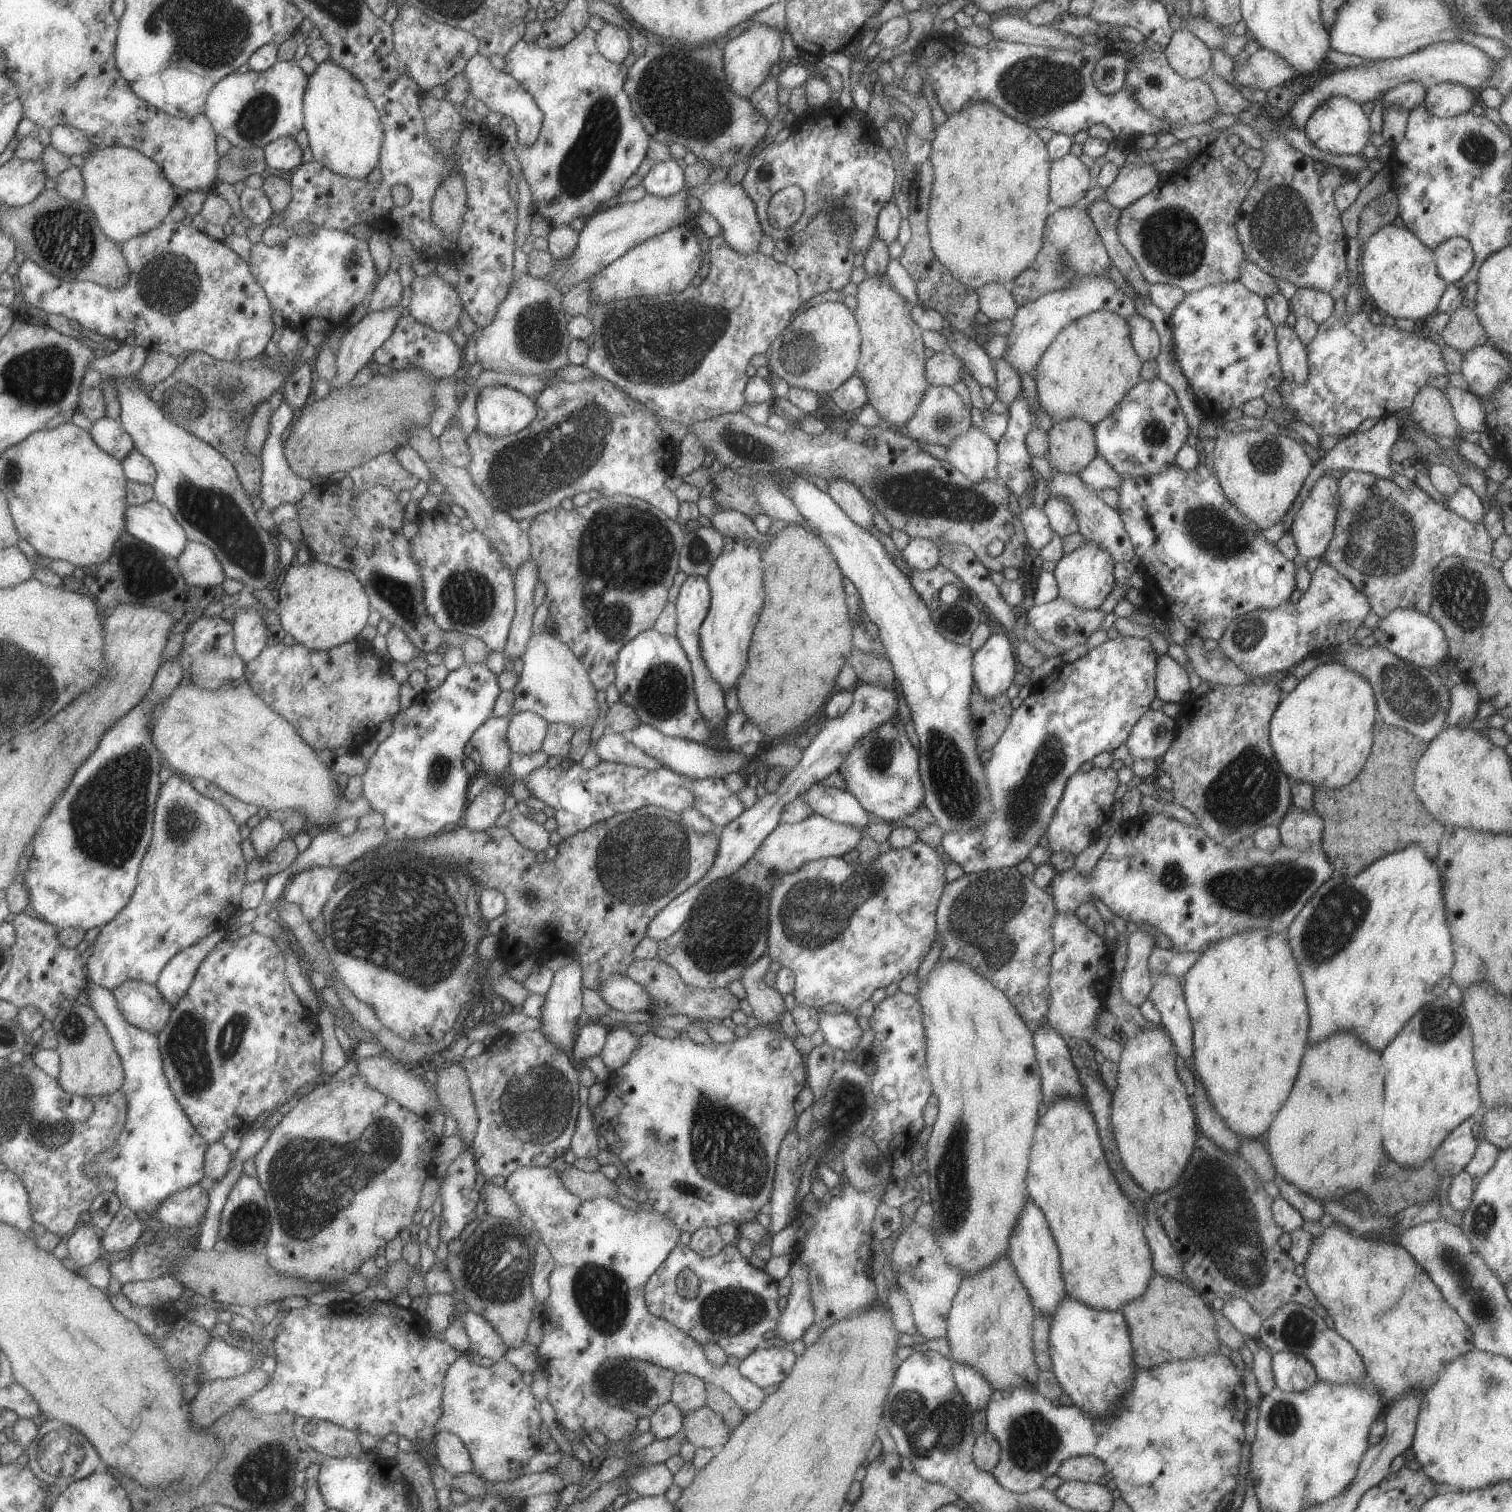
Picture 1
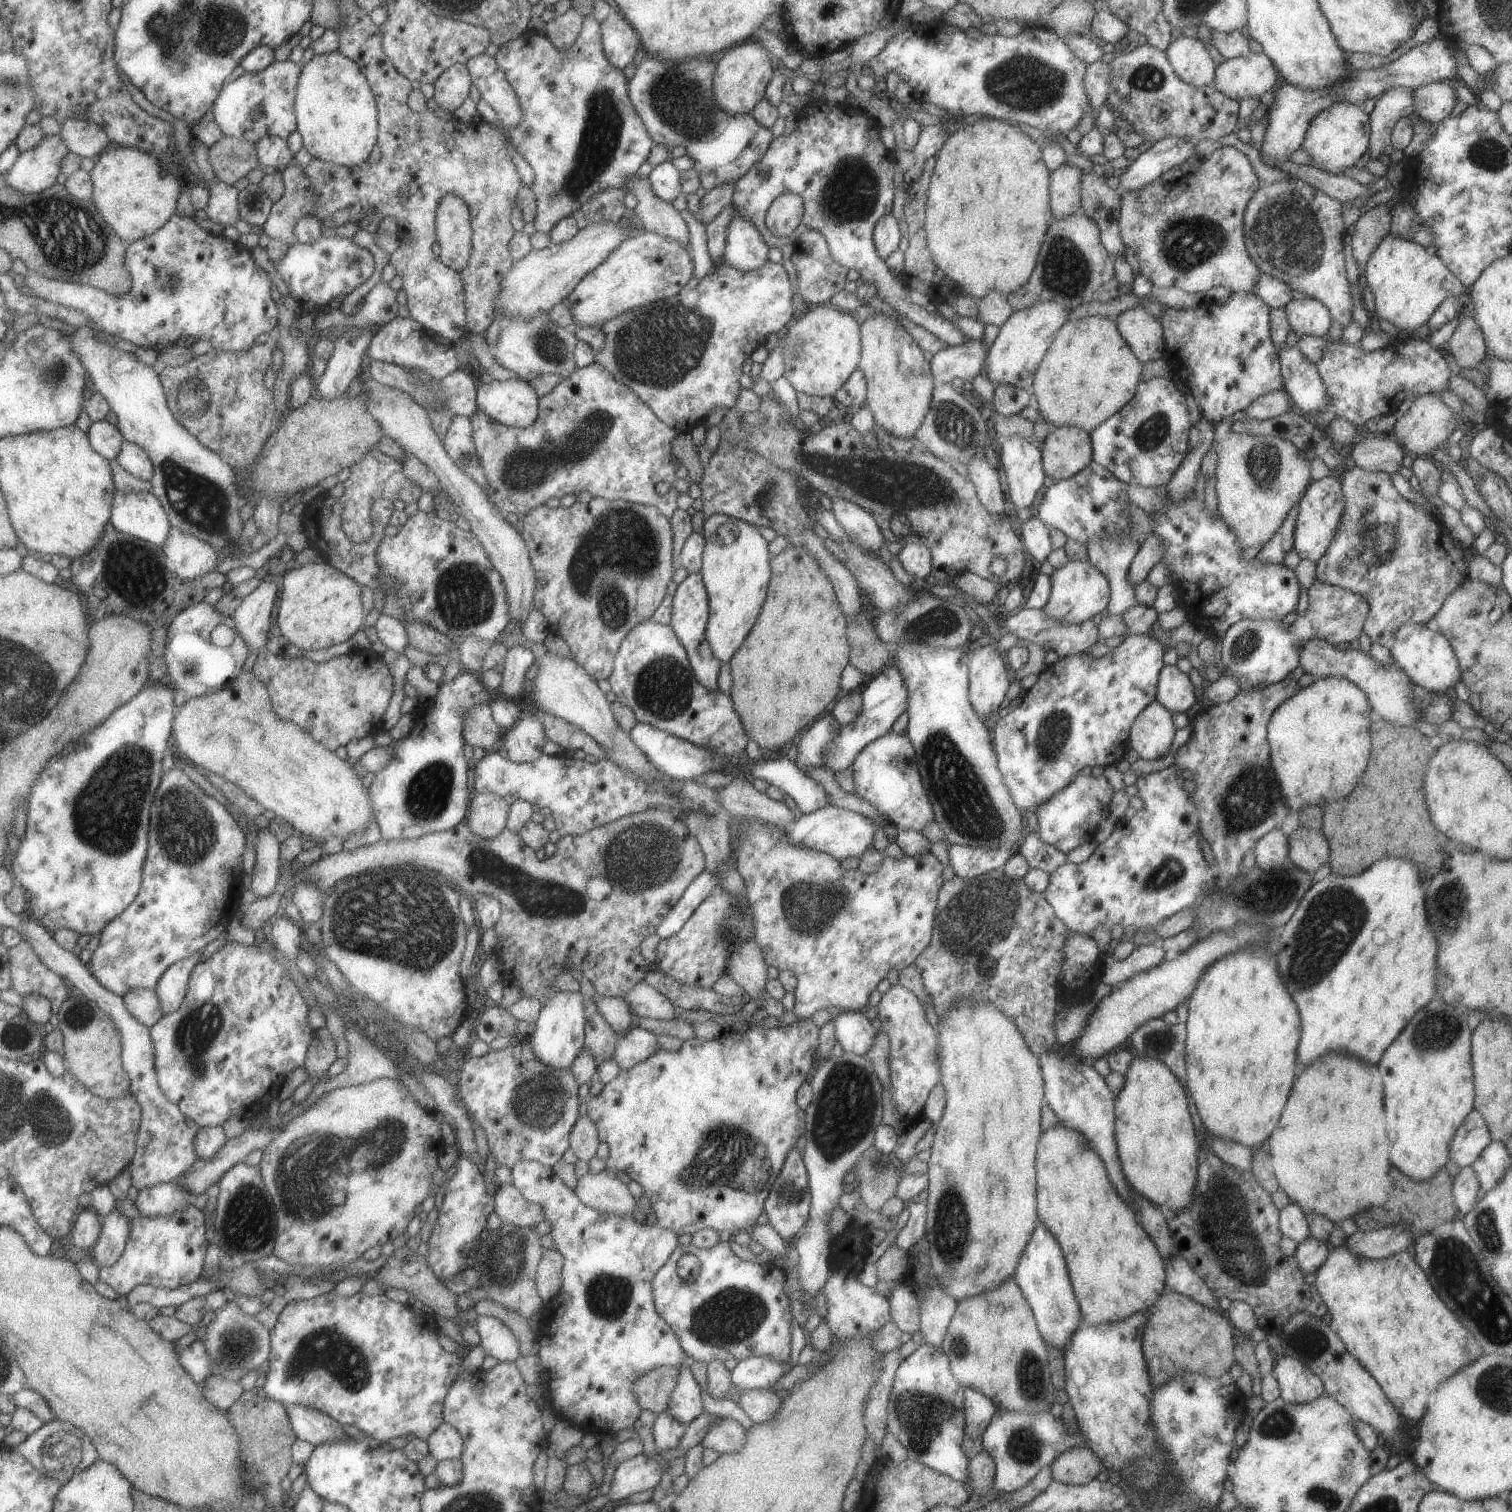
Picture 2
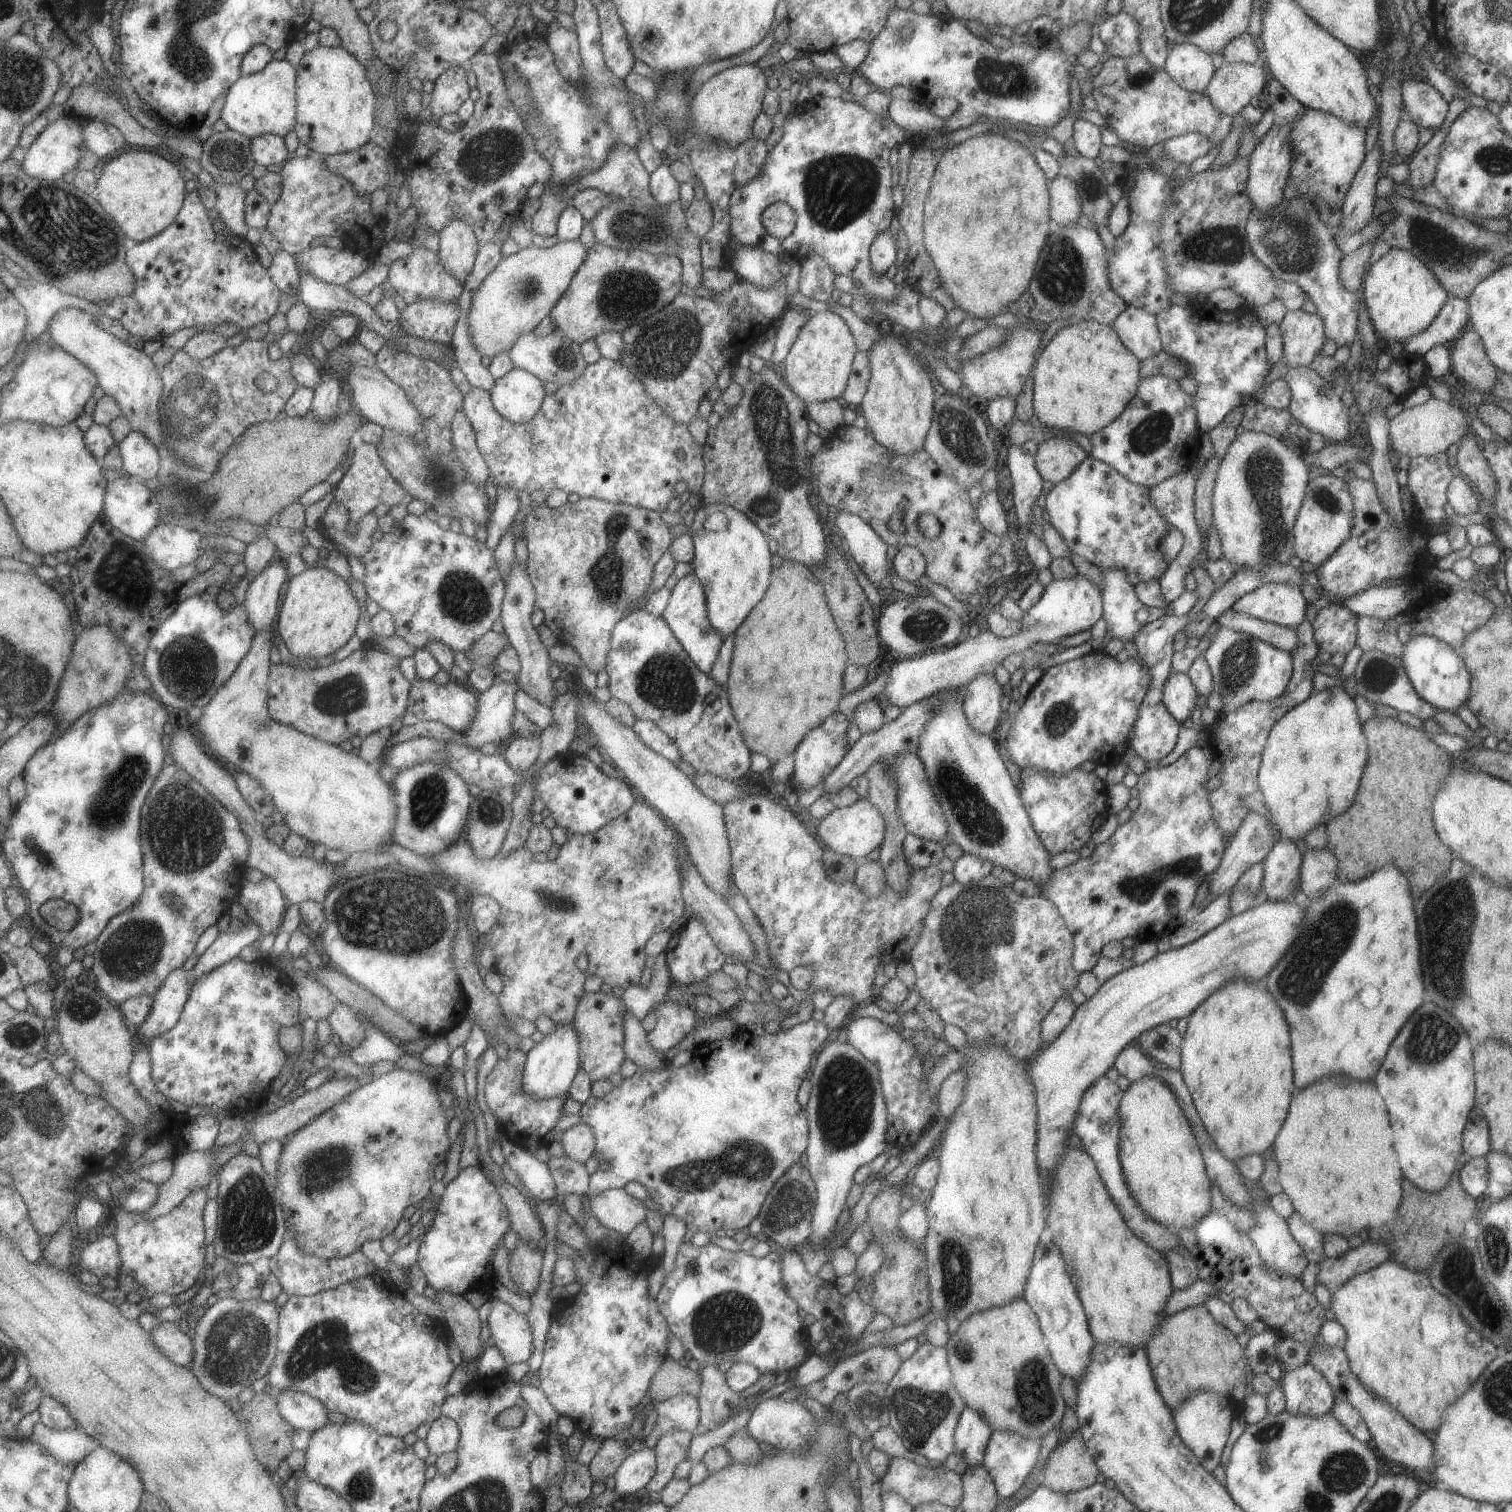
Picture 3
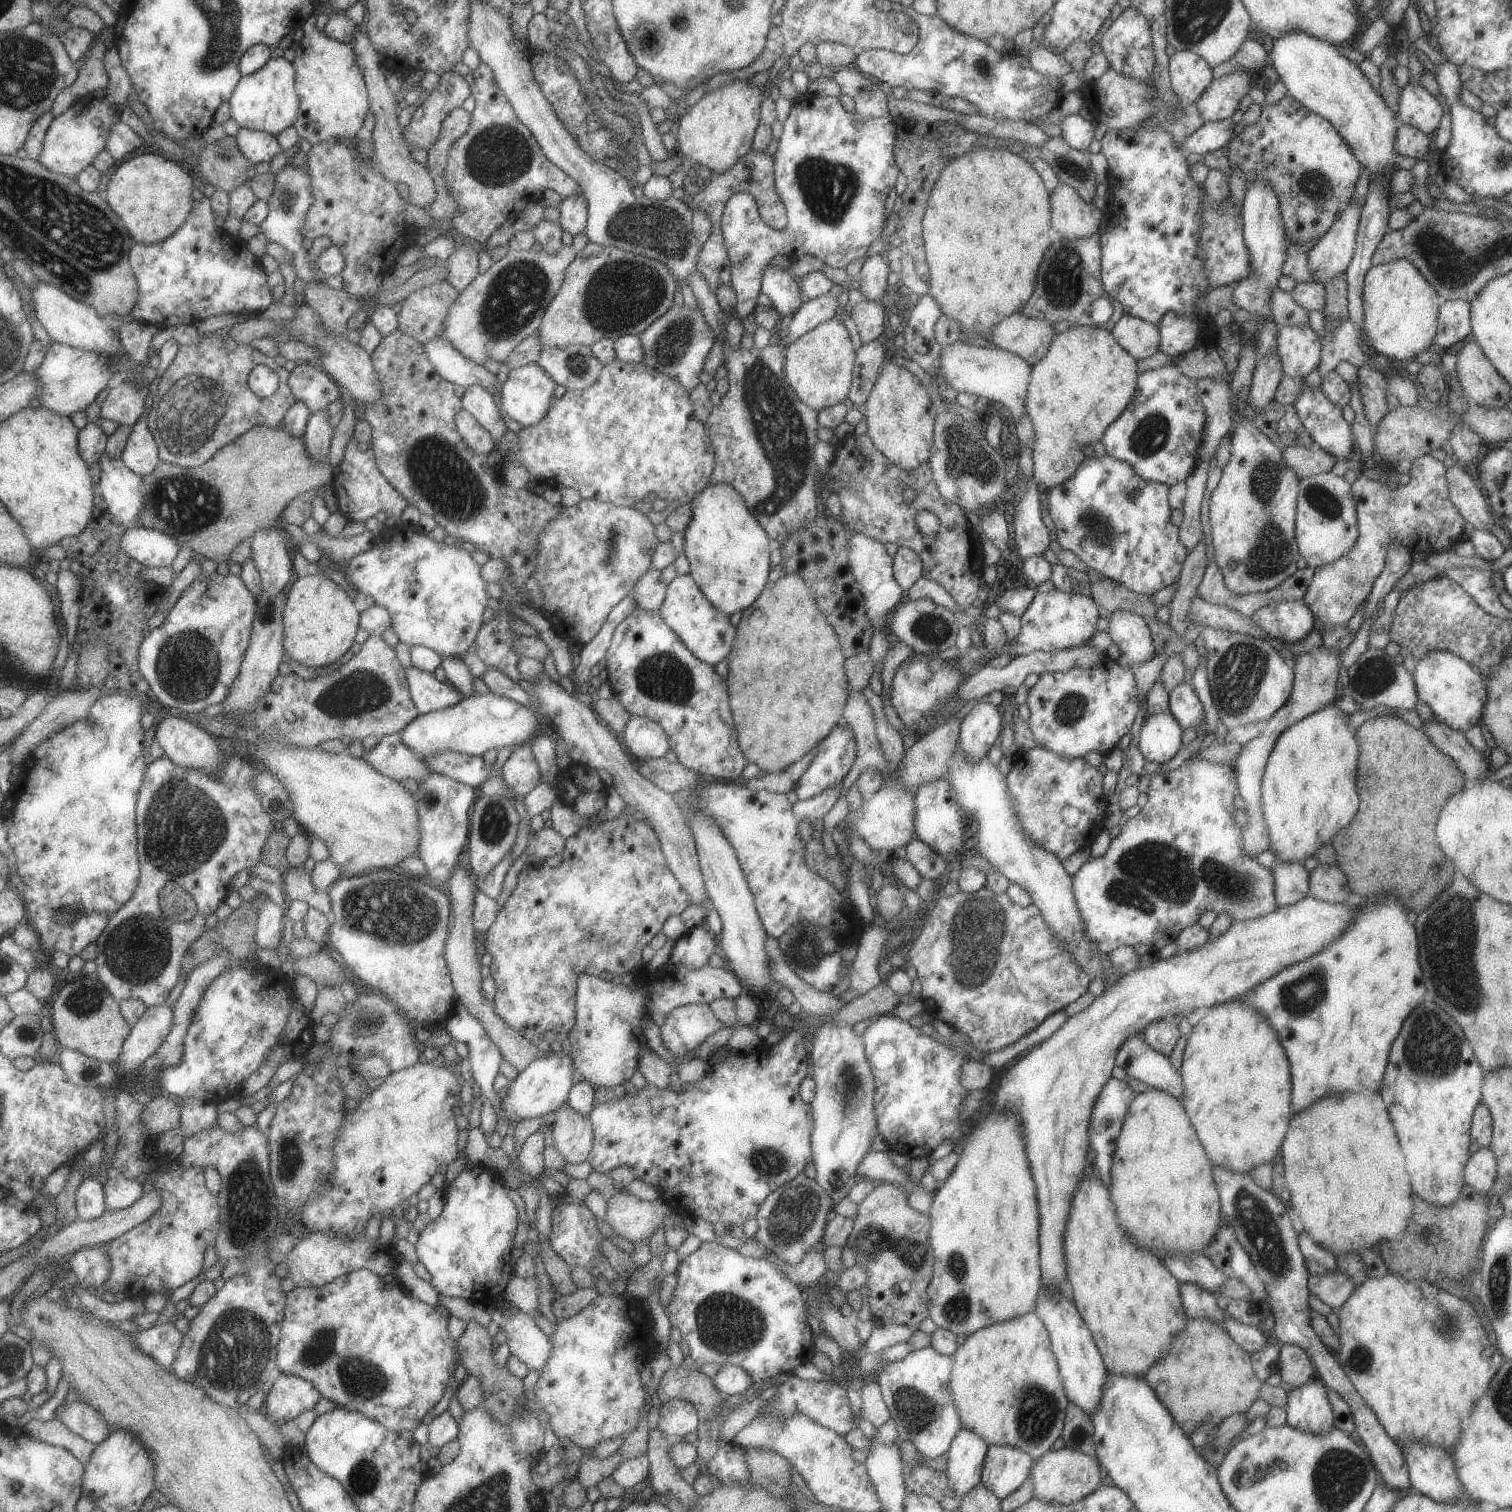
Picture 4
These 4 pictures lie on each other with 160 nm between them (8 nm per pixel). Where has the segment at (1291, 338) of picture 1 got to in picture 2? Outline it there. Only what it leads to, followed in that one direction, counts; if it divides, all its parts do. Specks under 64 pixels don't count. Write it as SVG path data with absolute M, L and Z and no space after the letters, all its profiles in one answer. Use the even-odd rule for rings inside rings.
M1283 344L1279 348L1278 359L1282 388L1288 394L1294 409L1309 418L1327 406L1326 388L1316 366L1298 348L1287 348Z

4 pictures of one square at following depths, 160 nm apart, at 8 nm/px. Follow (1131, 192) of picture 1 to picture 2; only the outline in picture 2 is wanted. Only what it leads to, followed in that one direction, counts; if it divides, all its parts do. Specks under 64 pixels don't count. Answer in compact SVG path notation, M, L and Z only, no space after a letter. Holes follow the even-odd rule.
M1165 137L1145 145L1137 158L1118 176L1117 190L1134 191L1159 178L1163 172L1178 167L1195 155L1195 142L1183 137Z

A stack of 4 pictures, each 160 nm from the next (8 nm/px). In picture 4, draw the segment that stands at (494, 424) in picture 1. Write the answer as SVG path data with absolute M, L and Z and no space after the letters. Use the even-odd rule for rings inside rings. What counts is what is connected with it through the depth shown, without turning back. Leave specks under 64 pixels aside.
M535 363L511 369L503 385L499 386L499 409L523 427L533 426L547 414L555 385L556 382Z

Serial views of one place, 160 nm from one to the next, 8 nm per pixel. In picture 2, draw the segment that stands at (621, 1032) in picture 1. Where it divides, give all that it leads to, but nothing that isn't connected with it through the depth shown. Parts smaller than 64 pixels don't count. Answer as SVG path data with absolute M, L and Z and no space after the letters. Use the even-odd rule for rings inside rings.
M629 1029L622 1037L618 1037L613 1058L619 1069L630 1069L643 1062L659 1048L657 1034L645 1029Z

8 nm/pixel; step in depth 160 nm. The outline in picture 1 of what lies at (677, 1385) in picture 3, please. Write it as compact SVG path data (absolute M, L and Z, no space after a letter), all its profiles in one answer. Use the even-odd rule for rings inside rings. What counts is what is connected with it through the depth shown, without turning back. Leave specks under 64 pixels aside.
M610 1358L596 1370L596 1393L608 1405L624 1408L637 1417L651 1416L658 1406L670 1400L671 1387L676 1373L647 1361Z

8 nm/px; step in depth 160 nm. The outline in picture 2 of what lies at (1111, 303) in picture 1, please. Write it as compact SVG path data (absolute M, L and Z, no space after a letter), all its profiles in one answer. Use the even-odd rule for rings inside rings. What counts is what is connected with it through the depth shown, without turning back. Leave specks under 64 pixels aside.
M1054 302L1035 303L1023 310L1013 311L999 327L984 360L983 376L988 378L993 388L998 384L1006 384L1030 392L1033 373L1070 311Z

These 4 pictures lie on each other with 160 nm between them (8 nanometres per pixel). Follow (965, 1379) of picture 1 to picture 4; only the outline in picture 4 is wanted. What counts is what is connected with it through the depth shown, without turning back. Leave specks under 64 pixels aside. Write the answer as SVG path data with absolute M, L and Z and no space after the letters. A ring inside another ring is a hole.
M961 1428L953 1437L944 1470L952 1496L961 1500L980 1483L987 1447L982 1438L967 1429Z

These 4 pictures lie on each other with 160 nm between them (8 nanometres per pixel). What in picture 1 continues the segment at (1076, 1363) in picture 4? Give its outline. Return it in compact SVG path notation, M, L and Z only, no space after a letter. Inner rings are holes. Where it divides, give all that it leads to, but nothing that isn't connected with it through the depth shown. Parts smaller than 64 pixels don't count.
M1029 1198L1011 1231L1006 1255L1018 1274L1021 1284L1026 1288L1034 1310L1038 1311L1039 1315L1051 1318L1057 1305L1066 1295L1060 1273L1060 1258L1044 1214Z

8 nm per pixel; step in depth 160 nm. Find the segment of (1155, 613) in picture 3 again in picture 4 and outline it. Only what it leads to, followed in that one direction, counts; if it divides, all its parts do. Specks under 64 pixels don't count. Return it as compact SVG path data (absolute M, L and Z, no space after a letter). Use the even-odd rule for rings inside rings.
M1116 610L1109 614L1105 632L1111 642L1117 644L1119 656L1115 662L1124 669L1145 662L1156 654L1149 627L1139 615Z

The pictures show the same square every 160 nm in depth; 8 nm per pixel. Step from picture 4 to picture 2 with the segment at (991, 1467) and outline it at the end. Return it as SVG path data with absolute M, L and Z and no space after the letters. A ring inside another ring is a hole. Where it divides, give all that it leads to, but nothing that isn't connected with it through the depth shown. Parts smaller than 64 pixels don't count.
M1049 1408L1034 1415L995 1409L981 1440L982 1450L989 1455L994 1464L992 1488L999 1493L1010 1493L1026 1485L1040 1468L1050 1466L1053 1459L1064 1450L1076 1446L1087 1447L1078 1430L1075 1433L1064 1431L1060 1416L1053 1418Z

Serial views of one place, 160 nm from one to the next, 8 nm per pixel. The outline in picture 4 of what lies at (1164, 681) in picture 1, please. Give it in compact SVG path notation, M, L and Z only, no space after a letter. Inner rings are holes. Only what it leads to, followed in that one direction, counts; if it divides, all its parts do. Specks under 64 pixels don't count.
M1181 682L1168 692L1168 705L1171 714L1183 730L1201 726L1205 711L1195 691L1189 685Z

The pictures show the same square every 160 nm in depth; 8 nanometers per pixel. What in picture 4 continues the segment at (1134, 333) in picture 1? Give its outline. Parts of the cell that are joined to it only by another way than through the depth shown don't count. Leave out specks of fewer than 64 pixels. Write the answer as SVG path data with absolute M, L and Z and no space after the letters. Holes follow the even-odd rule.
M1122 314L1110 331L1119 346L1135 360L1149 358L1159 351L1159 330L1140 318Z

